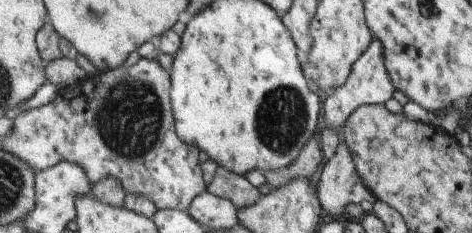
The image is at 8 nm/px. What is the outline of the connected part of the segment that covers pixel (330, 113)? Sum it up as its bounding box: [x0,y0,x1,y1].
[323,36,394,133]

